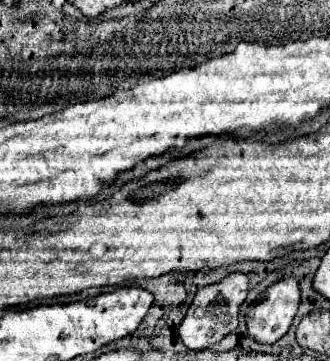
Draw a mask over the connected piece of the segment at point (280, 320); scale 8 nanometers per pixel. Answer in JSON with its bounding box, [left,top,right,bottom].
[246,275,300,343]

